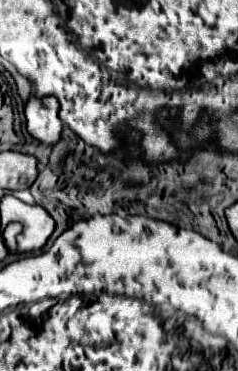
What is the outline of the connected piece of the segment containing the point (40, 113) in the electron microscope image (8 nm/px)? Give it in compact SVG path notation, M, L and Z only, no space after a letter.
M31 96L31 100L25 106L29 134L49 146L57 144L61 140L61 130L63 130L63 122L59 120L57 112L59 112L59 106L55 98Z

